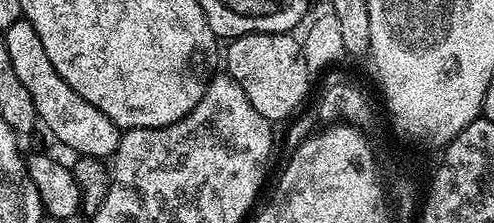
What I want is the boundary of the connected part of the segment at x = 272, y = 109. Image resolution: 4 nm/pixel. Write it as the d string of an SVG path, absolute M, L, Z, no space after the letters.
M248 32L234 36L228 41L229 49L224 49L224 71L239 86L251 101L251 106L271 122L285 120L309 96L311 73L304 60L302 41L287 32Z

